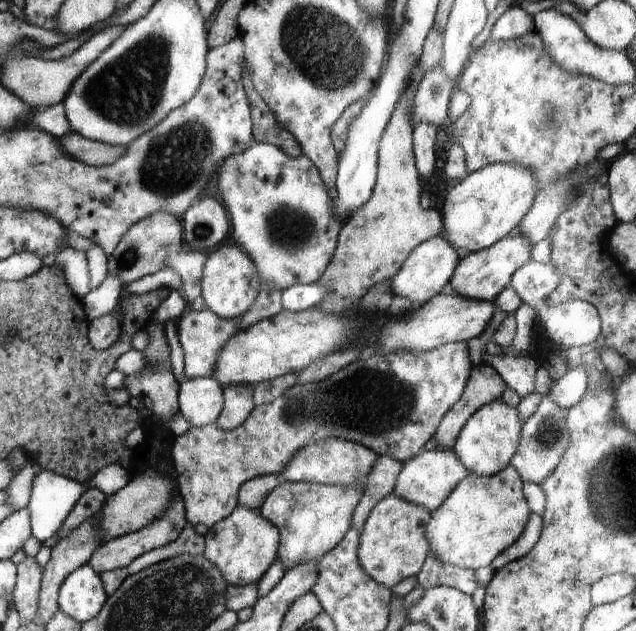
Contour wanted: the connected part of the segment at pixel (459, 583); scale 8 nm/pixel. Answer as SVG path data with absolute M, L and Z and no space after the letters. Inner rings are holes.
M430 549L430 553L426 556L422 569L420 569L417 584L422 589L448 586L458 589L458 591L465 595L473 595L474 591L479 587L474 570L445 563L432 553L432 549Z

